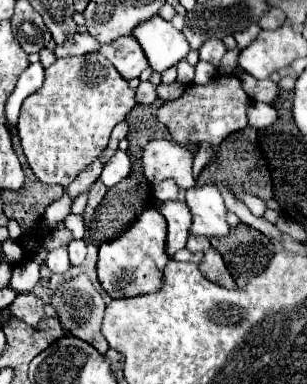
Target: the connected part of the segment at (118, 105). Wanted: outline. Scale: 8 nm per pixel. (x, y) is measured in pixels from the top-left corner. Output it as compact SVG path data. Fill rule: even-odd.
M101 53L57 59L45 69L45 81L23 101L17 131L35 177L67 187L107 147L113 127L135 105L135 91Z

